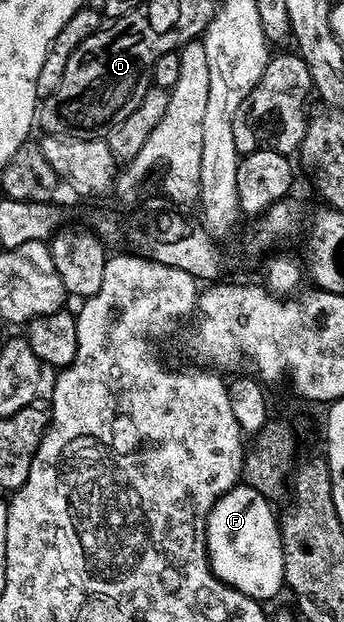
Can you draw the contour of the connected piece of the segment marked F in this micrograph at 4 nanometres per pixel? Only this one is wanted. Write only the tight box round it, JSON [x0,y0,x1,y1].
[207,485,285,601]

